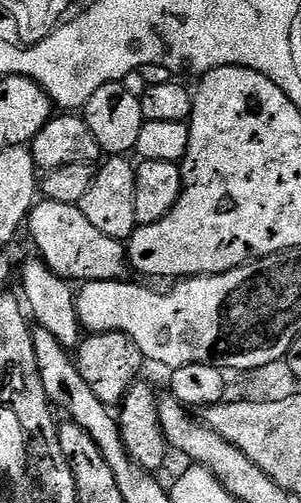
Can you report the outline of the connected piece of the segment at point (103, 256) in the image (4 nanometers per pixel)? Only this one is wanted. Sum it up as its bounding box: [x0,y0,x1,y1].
[28,204,128,280]

